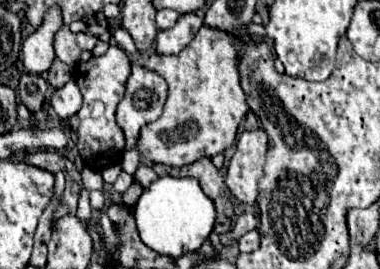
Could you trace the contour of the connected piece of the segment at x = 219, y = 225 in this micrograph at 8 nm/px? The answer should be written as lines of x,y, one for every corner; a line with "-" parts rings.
203,157
191,165
185,165
179,169
183,177
195,177
201,183
203,193
213,199
215,209
217,209
217,223
215,223
215,233
227,233
231,231
231,221
233,221
233,203
229,201
229,193
223,181
221,171
211,163
209,157

